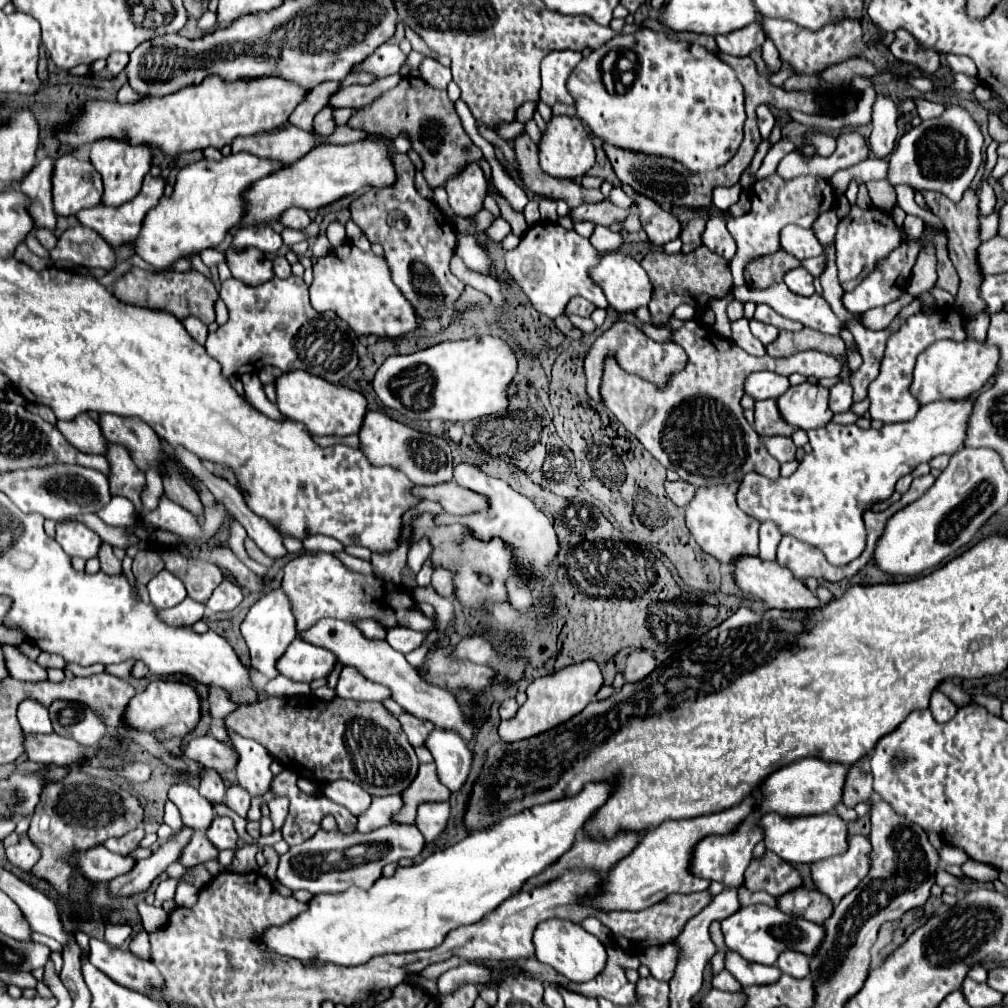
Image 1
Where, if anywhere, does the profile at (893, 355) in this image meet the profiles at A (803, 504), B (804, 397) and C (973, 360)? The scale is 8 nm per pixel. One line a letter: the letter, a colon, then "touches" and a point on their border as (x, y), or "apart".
A: touches (905, 420)
B: apart
C: touches (915, 364)

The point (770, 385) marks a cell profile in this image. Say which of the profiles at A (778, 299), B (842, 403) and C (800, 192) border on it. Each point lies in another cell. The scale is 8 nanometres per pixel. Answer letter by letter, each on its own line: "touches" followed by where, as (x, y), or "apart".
A: apart
B: apart
C: apart

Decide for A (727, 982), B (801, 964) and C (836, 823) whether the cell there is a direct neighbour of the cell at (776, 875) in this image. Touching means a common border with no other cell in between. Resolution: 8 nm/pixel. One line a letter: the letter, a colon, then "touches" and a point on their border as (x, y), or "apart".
A: apart
B: apart
C: touches (779, 856)

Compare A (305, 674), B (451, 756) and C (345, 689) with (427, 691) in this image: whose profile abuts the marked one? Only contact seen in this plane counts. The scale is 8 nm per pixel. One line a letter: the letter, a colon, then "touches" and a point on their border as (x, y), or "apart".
A: touches (318, 646)
B: touches (453, 731)
C: touches (370, 679)

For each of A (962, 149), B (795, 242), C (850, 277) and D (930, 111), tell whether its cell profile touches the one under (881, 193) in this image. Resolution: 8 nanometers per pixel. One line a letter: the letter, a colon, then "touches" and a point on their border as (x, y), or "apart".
A: touches (890, 182)
B: apart
C: touches (881, 208)
D: apart

